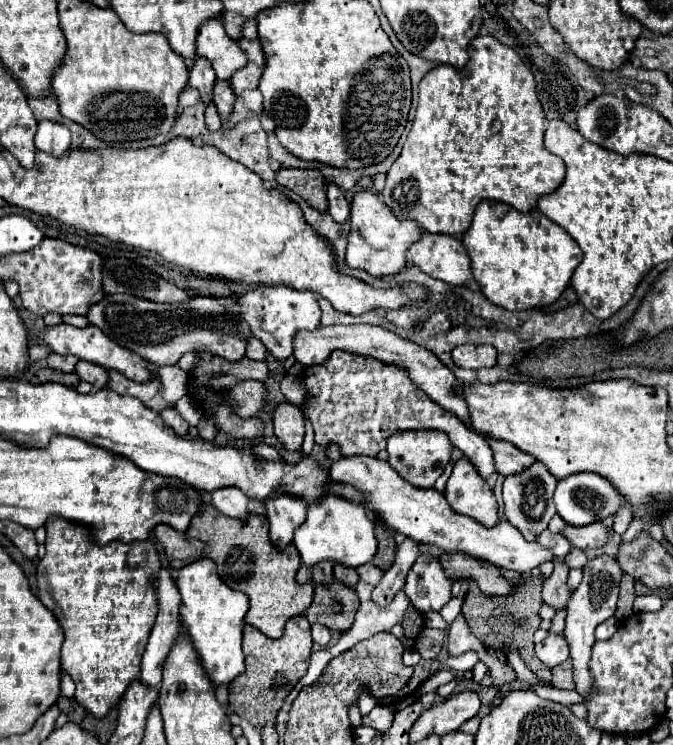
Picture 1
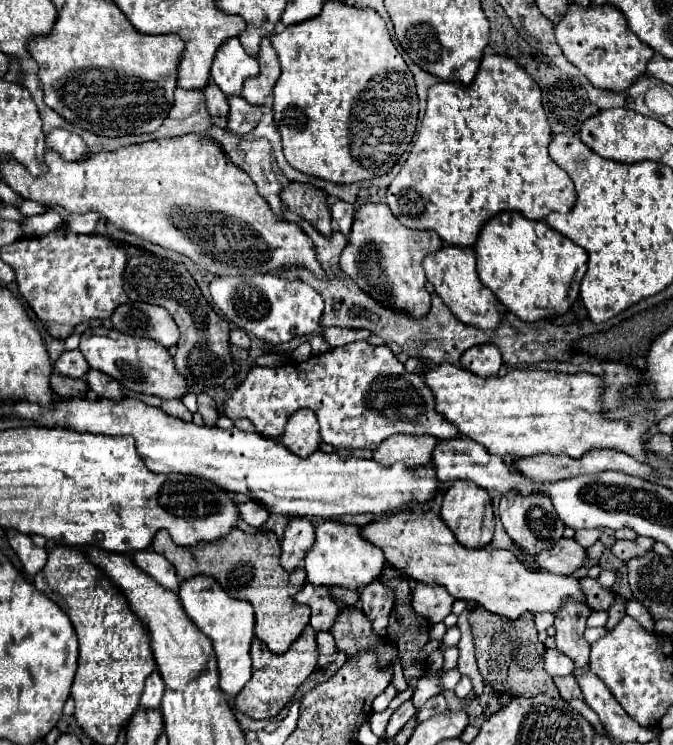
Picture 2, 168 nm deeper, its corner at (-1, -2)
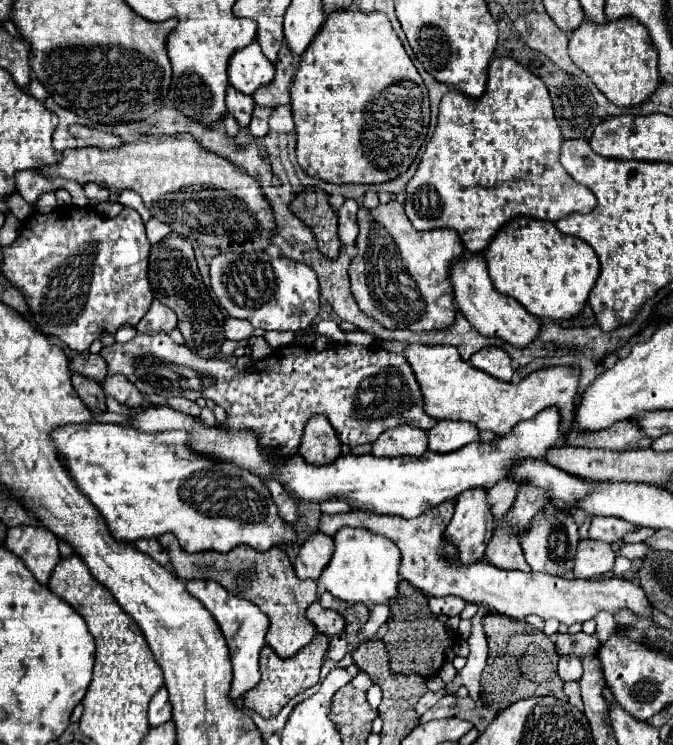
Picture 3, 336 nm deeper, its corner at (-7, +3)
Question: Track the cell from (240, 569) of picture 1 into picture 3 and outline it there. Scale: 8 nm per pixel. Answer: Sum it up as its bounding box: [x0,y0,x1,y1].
[158,533,316,659]

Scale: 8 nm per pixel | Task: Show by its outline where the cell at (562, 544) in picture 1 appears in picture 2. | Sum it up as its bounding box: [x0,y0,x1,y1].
[574,530,602,548]

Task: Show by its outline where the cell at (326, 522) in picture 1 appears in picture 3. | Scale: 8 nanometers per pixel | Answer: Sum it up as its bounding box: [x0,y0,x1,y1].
[318,527,400,607]

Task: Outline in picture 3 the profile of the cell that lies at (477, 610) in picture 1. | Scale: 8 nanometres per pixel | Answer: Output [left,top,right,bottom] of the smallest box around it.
[480,615,566,711]

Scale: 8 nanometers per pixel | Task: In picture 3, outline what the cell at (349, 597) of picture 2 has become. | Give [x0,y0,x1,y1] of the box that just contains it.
[320,593,368,647]

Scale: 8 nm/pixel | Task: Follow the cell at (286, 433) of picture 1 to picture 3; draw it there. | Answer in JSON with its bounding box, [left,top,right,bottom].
[298,415,342,465]

